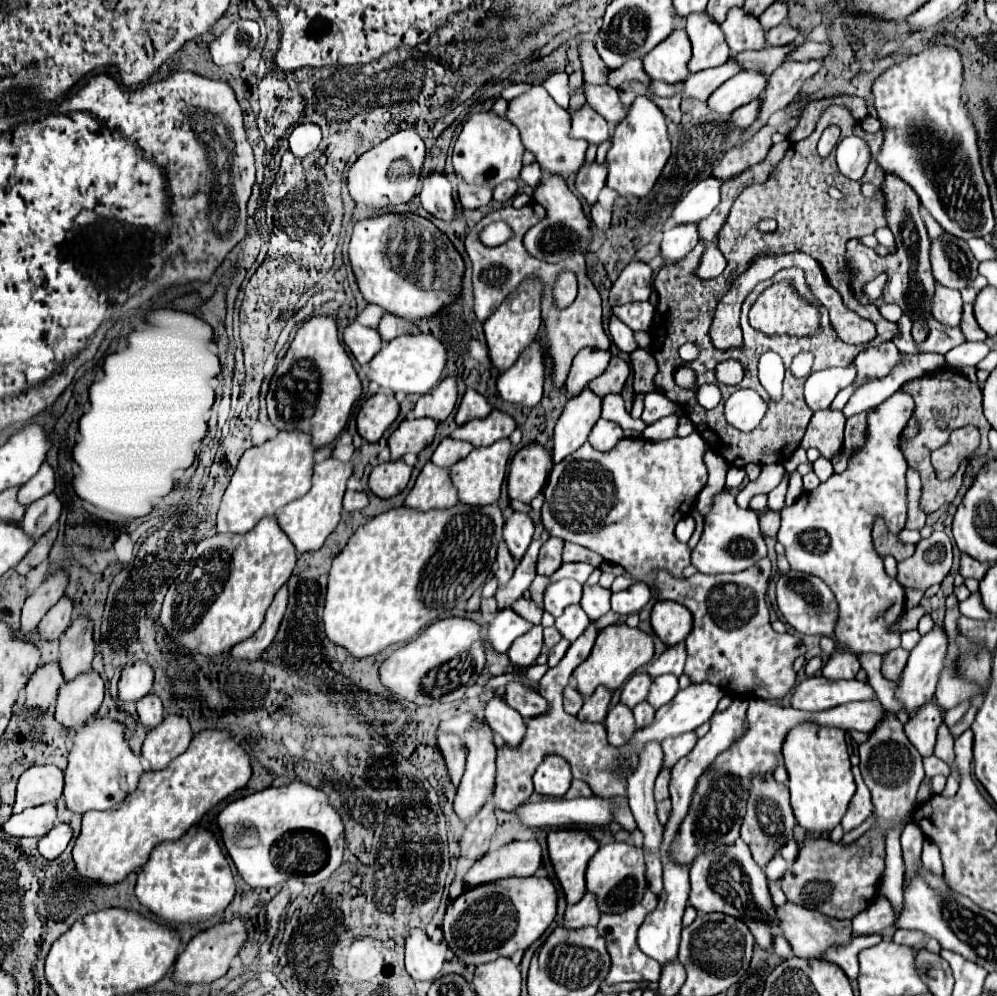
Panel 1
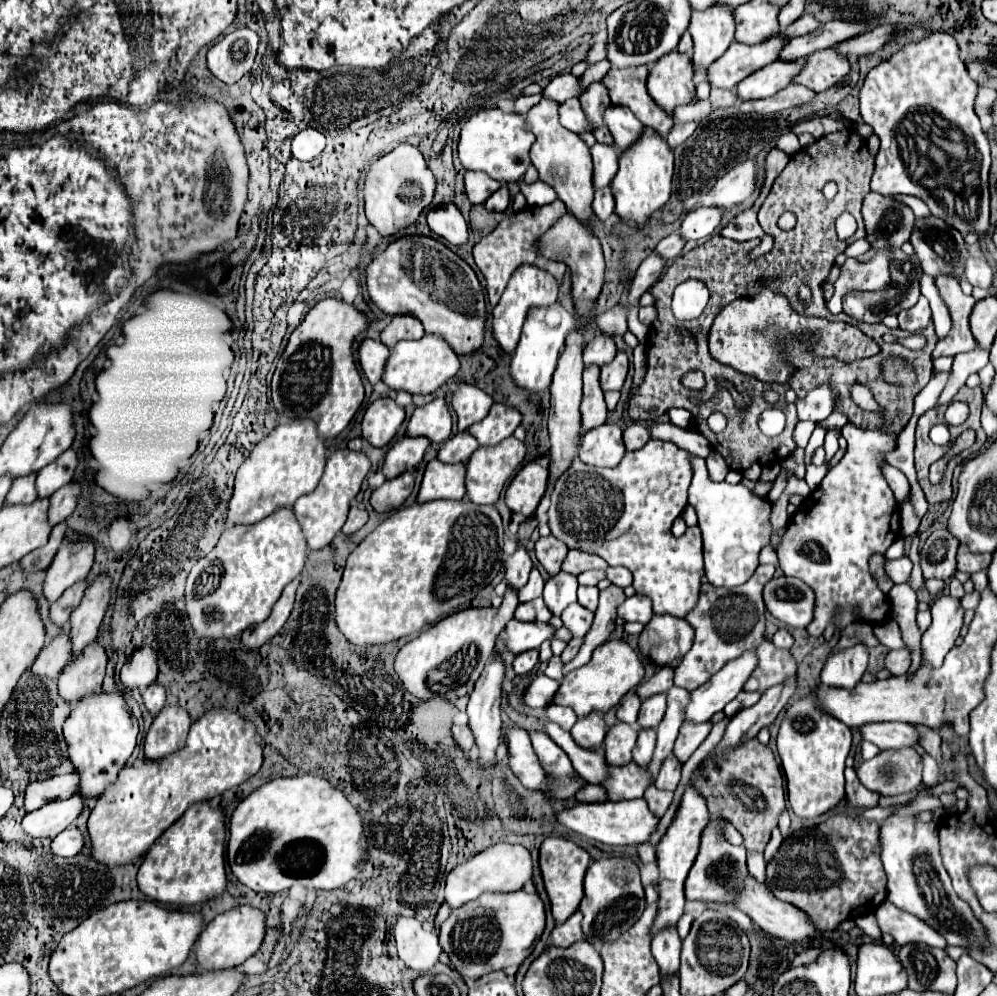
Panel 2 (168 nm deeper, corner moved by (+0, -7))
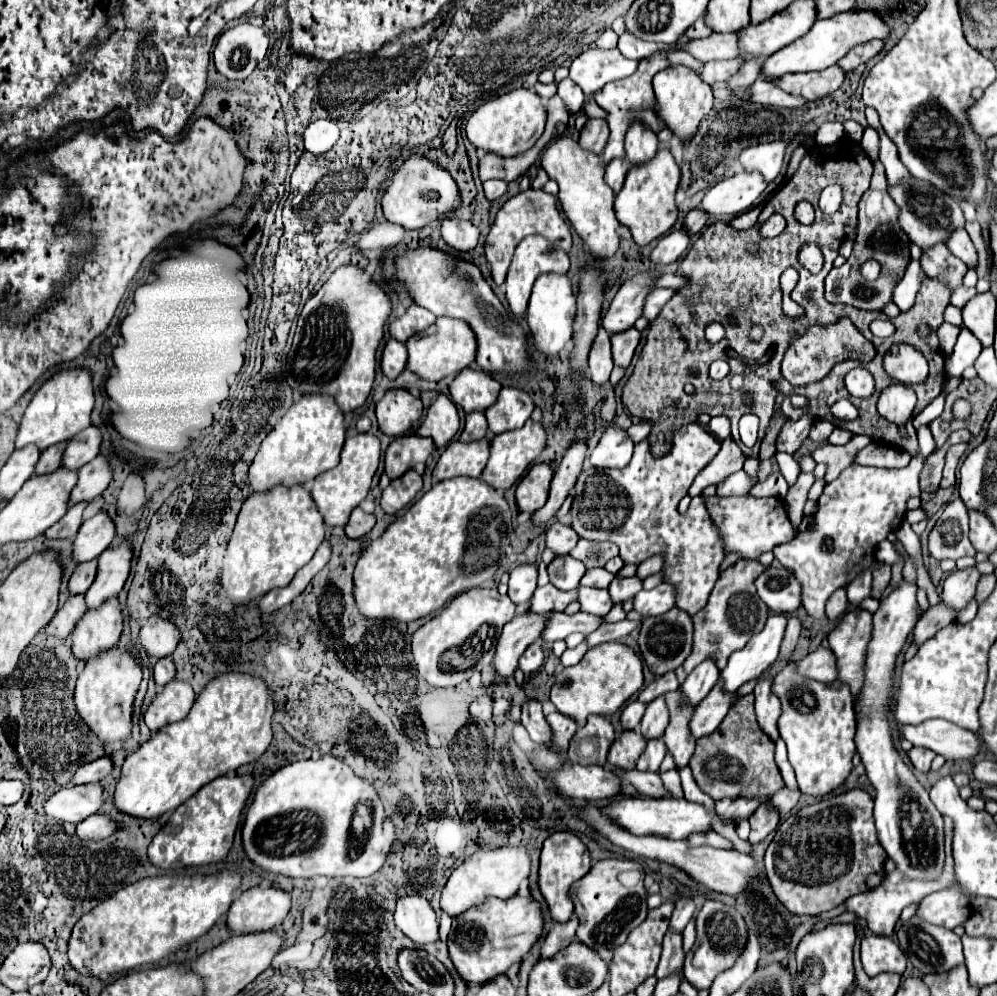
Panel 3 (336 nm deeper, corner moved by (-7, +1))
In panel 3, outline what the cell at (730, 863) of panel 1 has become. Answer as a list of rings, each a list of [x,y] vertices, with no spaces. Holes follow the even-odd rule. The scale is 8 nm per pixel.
[[[740,796],[740,798],[732,798],[732,800],[728,800],[728,798],[716,800],[714,804],[716,804],[718,814],[726,814],[728,818],[742,820],[742,818],[748,818],[750,814],[754,814],[754,810],[760,806],[760,800]]]

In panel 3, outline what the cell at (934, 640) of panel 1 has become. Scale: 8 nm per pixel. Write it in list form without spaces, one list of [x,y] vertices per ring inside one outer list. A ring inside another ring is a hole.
[[[964,568],[964,570],[954,570],[948,574],[948,578],[942,584],[942,602],[960,612],[976,592],[976,584],[980,580],[980,572],[976,568]]]

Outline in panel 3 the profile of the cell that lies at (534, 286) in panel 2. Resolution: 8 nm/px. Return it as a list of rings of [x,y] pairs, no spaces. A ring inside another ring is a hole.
[[[526,236],[516,246],[516,252],[514,252],[512,264],[508,268],[508,276],[506,276],[506,298],[508,298],[512,314],[520,316],[520,314],[526,312],[528,298],[530,298],[530,292],[532,292],[532,284],[540,274],[546,274],[546,272],[566,274],[568,268],[570,268],[570,262],[568,262],[568,256],[564,254],[564,250],[556,248],[550,240],[544,240],[544,236]]]

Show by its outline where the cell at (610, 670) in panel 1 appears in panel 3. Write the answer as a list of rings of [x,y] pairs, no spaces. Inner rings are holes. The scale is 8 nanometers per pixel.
[[[608,642],[590,648],[576,666],[562,668],[552,676],[550,700],[564,716],[576,720],[578,726],[586,724],[590,714],[614,714],[642,688],[644,674],[642,662],[636,652],[624,644]]]

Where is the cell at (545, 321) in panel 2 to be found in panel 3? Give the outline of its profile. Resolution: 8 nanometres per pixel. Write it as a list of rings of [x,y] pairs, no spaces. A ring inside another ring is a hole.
[[[544,274],[536,280],[530,304],[526,310],[530,334],[534,340],[536,350],[552,356],[558,354],[566,342],[572,338],[572,322],[576,316],[576,296],[572,290],[572,282],[568,276],[556,276],[556,274]]]

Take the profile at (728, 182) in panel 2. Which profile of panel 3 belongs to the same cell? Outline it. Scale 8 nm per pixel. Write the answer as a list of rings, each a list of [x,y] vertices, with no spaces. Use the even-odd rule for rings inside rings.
[[[774,140],[774,142],[746,148],[740,154],[740,162],[744,162],[746,170],[750,172],[758,170],[760,174],[764,174],[766,180],[772,182],[782,170],[786,146],[788,146],[788,140]]]

